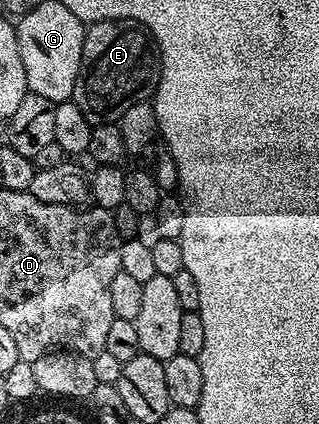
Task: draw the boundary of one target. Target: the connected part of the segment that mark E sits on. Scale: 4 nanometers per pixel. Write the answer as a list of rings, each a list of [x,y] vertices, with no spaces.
[[[96,21],[85,29],[81,71],[71,100],[93,127],[117,123],[133,103],[154,98],[160,72],[159,47],[143,26],[129,21]]]

